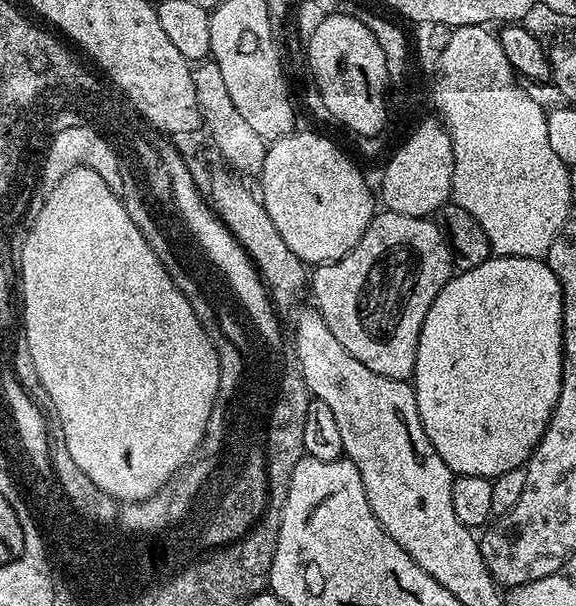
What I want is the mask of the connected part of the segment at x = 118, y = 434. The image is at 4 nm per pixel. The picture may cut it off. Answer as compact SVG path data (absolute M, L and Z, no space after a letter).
M77 168L77 169L76 169L76 170L72 170L72 171L71 171L71 172L70 172L70 173L68 173L68 174L67 174L67 175L66 175L66 177L65 177L65 178L64 178L64 179L62 179L62 180L61 180L61 182L59 182L59 184L58 184L58 185L56 185L56 186L55 186L55 188L54 188L54 189L53 189L53 190L52 190L52 194L48 194L48 198L47 198L47 199L46 199L46 201L45 201L45 202L44 202L44 210L40 210L40 214L39 214L39 215L38 215L38 217L37 217L37 218L36 218L36 219L35 219L35 220L34 220L34 225L32 225L32 227L30 227L30 233L28 233L28 234L27 234L27 236L26 236L26 240L25 240L25 242L23 242L23 243L22 243L22 251L21 251L21 253L20 253L20 293L21 293L21 292L22 292L22 312L21 312L21 308L20 308L20 324L21 324L21 327L22 327L22 328L23 328L23 329L24 329L24 331L25 331L25 333L26 333L26 340L27 340L27 344L28 344L28 350L29 350L29 351L30 351L30 352L31 352L31 356L32 356L32 359L33 359L33 360L34 360L34 361L36 361L36 362L37 362L37 363L38 363L38 372L39 372L39 373L40 373L40 374L41 374L41 376L42 376L42 377L44 377L44 379L45 379L45 380L46 380L46 386L47 386L47 387L48 387L48 389L50 389L50 390L52 390L52 395L54 395L54 401L56 401L56 404L57 404L57 405L58 405L58 406L61 406L61 408L62 408L62 417L63 417L63 425L64 425L64 426L68 426L68 428L70 428L70 440L71 440L71 451L72 451L72 453L74 453L74 454L76 454L76 455L77 455L77 458L78 458L78 459L79 459L79 464L82 464L82 465L83 465L83 466L84 466L84 467L85 467L85 468L86 468L86 470L87 470L87 471L91 471L91 472L92 472L92 473L94 473L94 474L96 474L96 475L97 475L97 476L98 476L98 477L99 477L99 478L100 478L100 482L104 482L104 483L105 483L105 484L108 484L108 485L111 485L111 486L113 486L113 487L115 487L115 488L117 488L117 489L118 489L118 490L120 490L120 492L121 492L121 493L122 493L122 494L125 494L125 495L134 495L134 496L145 496L145 495L147 495L147 494L148 494L148 493L149 493L149 491L151 491L151 490L152 490L152 489L153 489L153 487L155 487L155 488L158 488L158 485L157 485L157 482L158 482L158 480L159 480L159 479L160 479L160 477L162 477L162 478L163 478L163 479L164 479L164 480L166 480L166 477L165 477L165 476L164 476L164 475L162 475L162 473L161 473L161 472L162 472L162 470L165 470L165 469L167 469L167 468L169 468L169 467L170 467L170 462L171 462L171 461L173 461L173 460L176 460L176 459L178 459L178 458L179 458L179 457L180 457L180 456L181 456L181 455L187 455L187 454L188 454L188 453L189 453L189 452L190 452L190 447L191 447L191 446L192 446L192 442L196 442L196 439L197 439L197 436L199 436L199 434L200 434L200 425L202 425L202 424L206 424L206 416L207 416L207 414L212 414L212 406L213 406L213 405L214 405L214 403L215 403L215 402L216 402L216 394L217 394L217 393L218 393L218 387L219 387L219 386L220 386L220 378L221 378L221 372L220 372L220 362L219 362L219 361L218 361L218 356L217 356L217 350L216 350L216 346L215 346L215 345L214 345L214 342L213 342L213 340L212 340L212 338L210 338L210 337L209 337L209 336L208 336L208 334L207 334L207 333L206 333L206 332L205 332L205 330L204 330L204 326L202 326L202 325L201 325L201 324L200 324L200 320L199 320L199 318L197 318L197 316L196 316L196 313L195 313L195 311L194 311L194 310L192 310L192 306L190 306L190 305L189 305L189 302L188 302L188 298L186 298L186 297L185 297L185 296L184 296L184 294L183 294L183 293L182 293L182 292L181 292L181 290L179 290L179 289L178 289L178 288L177 288L177 286L176 286L176 282L174 282L174 281L173 281L173 280L172 280L172 278L171 278L171 277L170 277L170 276L169 276L169 274L168 274L168 270L166 270L166 269L165 269L165 266L164 266L164 265L162 265L162 264L161 264L161 260L160 260L160 258L158 258L158 257L157 257L157 256L156 256L156 254L155 254L155 253L154 253L154 252L153 252L153 250L152 250L152 246L150 246L150 245L148 245L148 244L146 244L146 239L145 239L145 237L144 237L144 236L143 236L143 234L142 234L142 232L141 232L141 231L140 231L140 229L138 229L138 227L137 227L137 226L136 226L136 222L132 222L132 218L128 218L128 210L124 210L124 206L123 206L123 205L122 205L122 203L121 203L121 202L120 202L120 198L116 198L116 194L115 194L115 193L114 193L114 192L113 192L113 190L111 190L111 188L110 188L110 187L109 187L109 186L108 186L108 182L104 182L104 178L100 178L100 174L96 174L96 173L95 173L95 172L93 172L93 171L92 171L92 170L88 170L88 169L87 169L87 168Z

